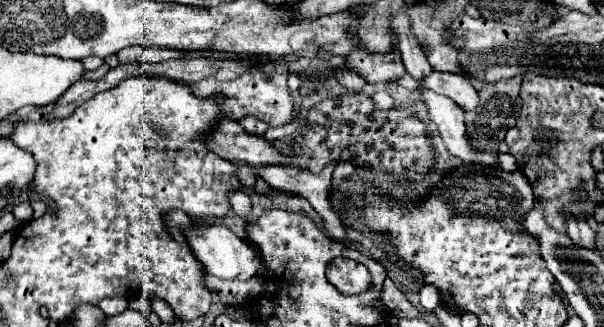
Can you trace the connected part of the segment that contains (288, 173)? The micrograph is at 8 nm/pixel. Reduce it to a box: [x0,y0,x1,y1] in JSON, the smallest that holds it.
[256,162,350,244]

